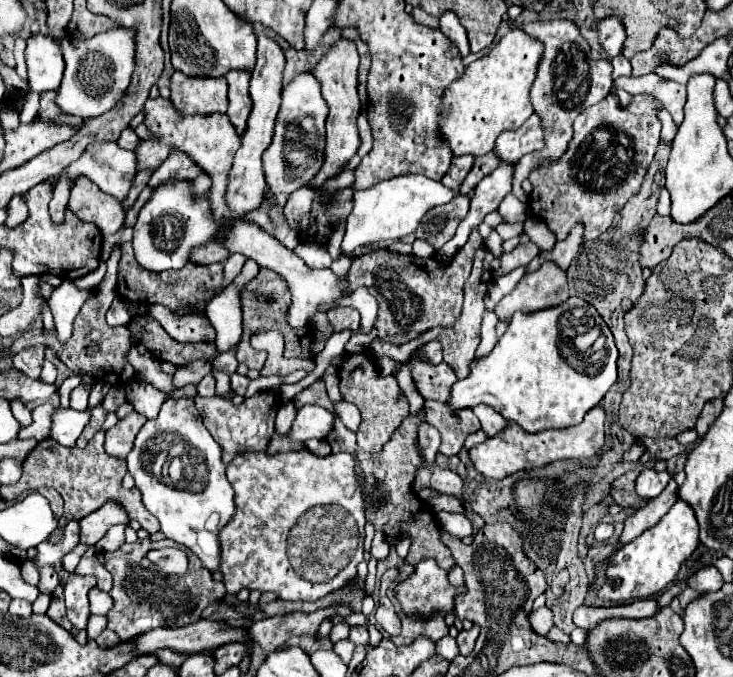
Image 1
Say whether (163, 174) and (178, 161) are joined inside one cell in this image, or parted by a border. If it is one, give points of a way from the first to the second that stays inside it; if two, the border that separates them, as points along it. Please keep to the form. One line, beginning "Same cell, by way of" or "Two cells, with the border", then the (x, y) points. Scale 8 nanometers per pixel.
Same cell, by way of (168, 165)

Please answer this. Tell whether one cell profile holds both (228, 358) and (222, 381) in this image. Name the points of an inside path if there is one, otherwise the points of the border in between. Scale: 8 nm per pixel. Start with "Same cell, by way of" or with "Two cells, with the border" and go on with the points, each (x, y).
Two cells, with the border (213, 367), (216, 368), (218, 371), (224, 372), (226, 373), (226, 375), (230, 376)

